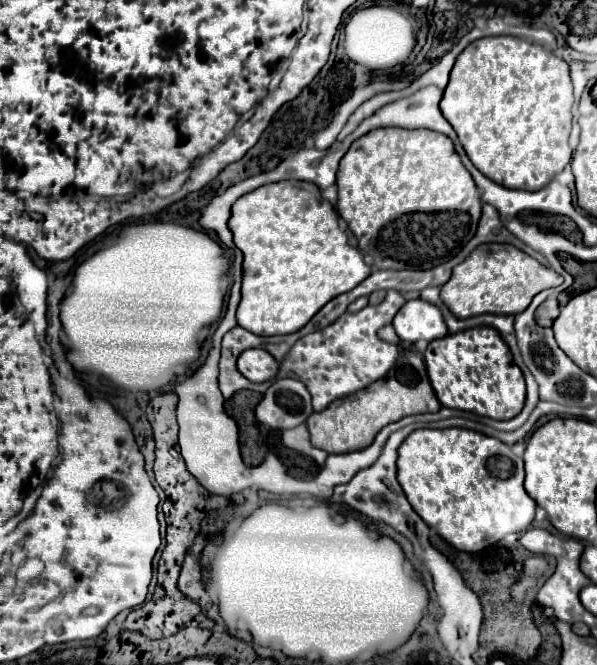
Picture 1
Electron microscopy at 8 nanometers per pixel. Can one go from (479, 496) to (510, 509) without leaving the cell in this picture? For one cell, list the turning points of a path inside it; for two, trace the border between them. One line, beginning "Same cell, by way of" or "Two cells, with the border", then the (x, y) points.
Same cell, by way of (495, 505)

